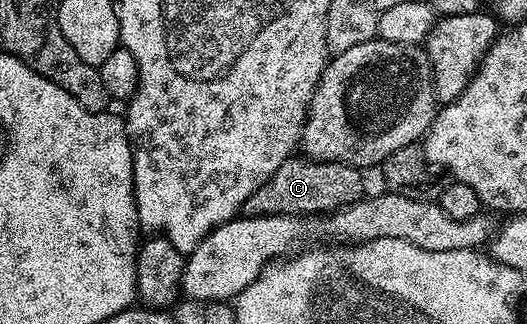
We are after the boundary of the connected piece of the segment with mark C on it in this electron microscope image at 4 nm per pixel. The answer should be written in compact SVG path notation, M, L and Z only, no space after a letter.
M295 154L264 182L244 202L241 215L243 217L264 215L298 215L317 216L329 214L340 208L356 203L364 196L362 188L363 173L351 164L337 164L312 160L305 154Z

